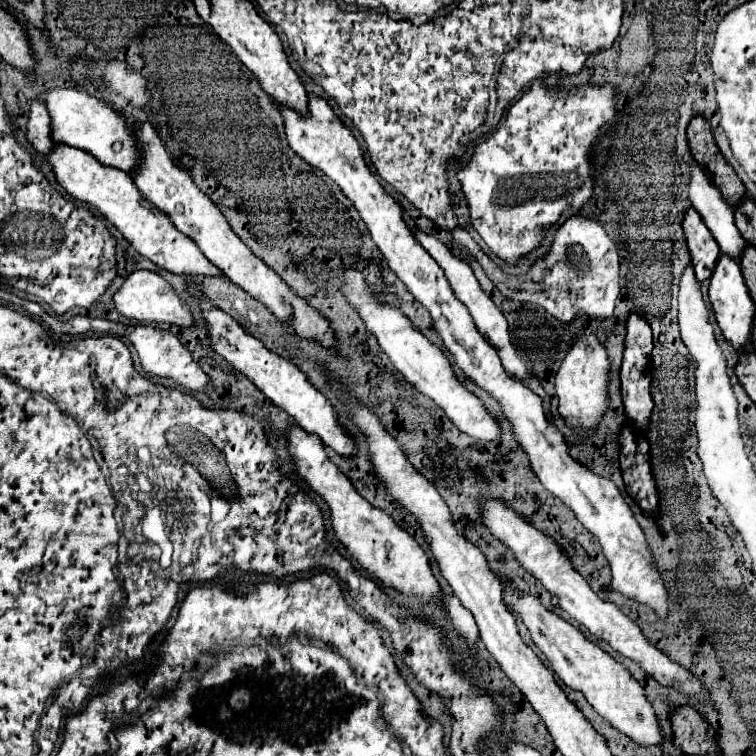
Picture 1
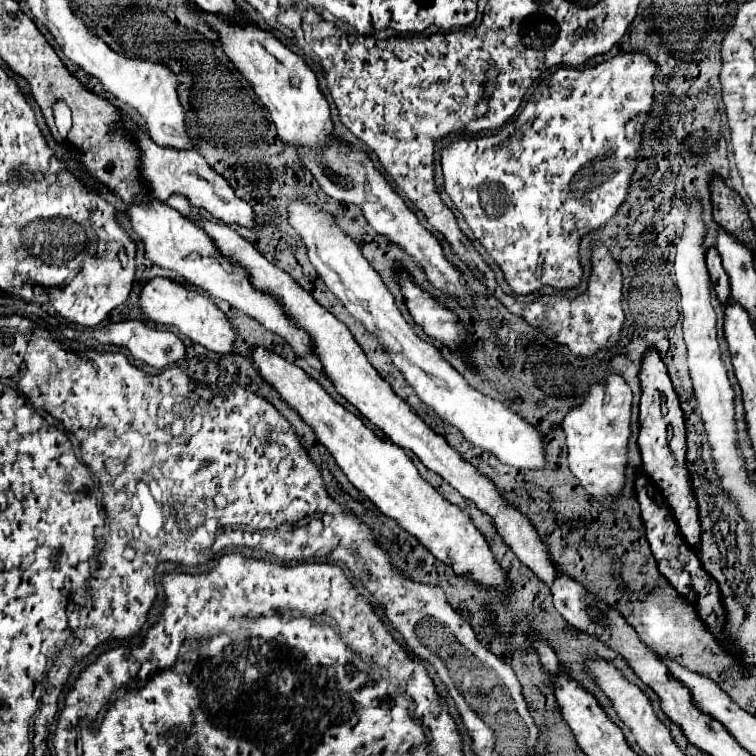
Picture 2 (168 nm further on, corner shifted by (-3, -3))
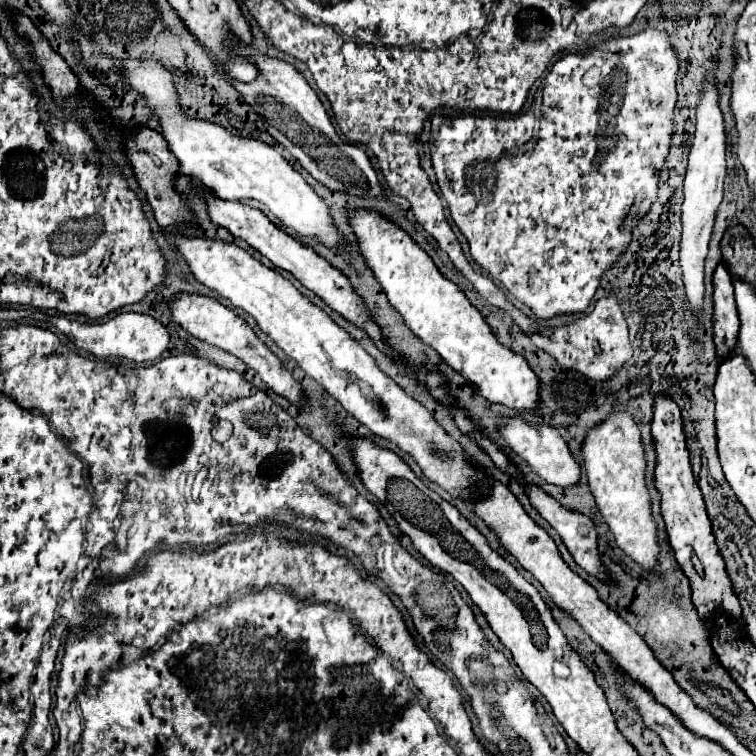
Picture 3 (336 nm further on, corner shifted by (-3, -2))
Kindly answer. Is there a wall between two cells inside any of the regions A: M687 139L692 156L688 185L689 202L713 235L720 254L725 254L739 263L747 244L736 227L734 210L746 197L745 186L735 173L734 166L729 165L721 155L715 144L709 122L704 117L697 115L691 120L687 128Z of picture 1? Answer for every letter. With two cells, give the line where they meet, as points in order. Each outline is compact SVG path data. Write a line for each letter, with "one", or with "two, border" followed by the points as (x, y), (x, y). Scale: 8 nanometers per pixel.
A: two, border (692, 160), (714, 185), (733, 210)

